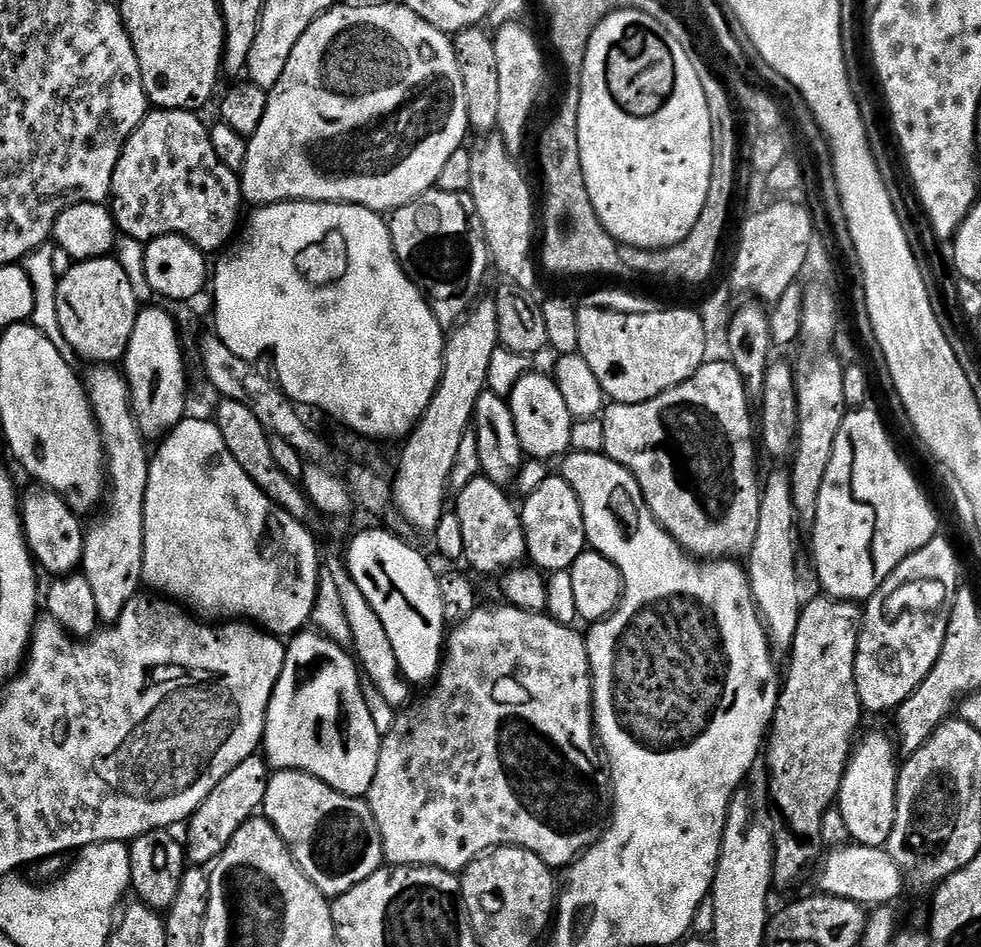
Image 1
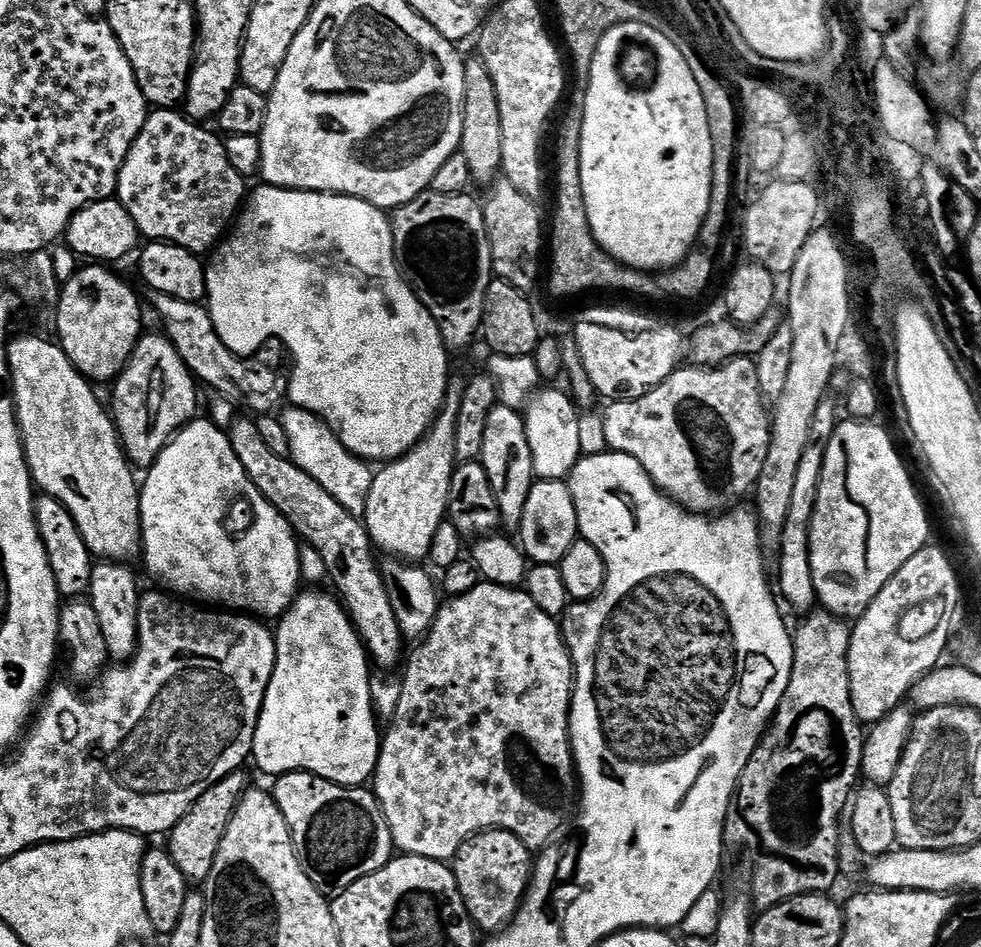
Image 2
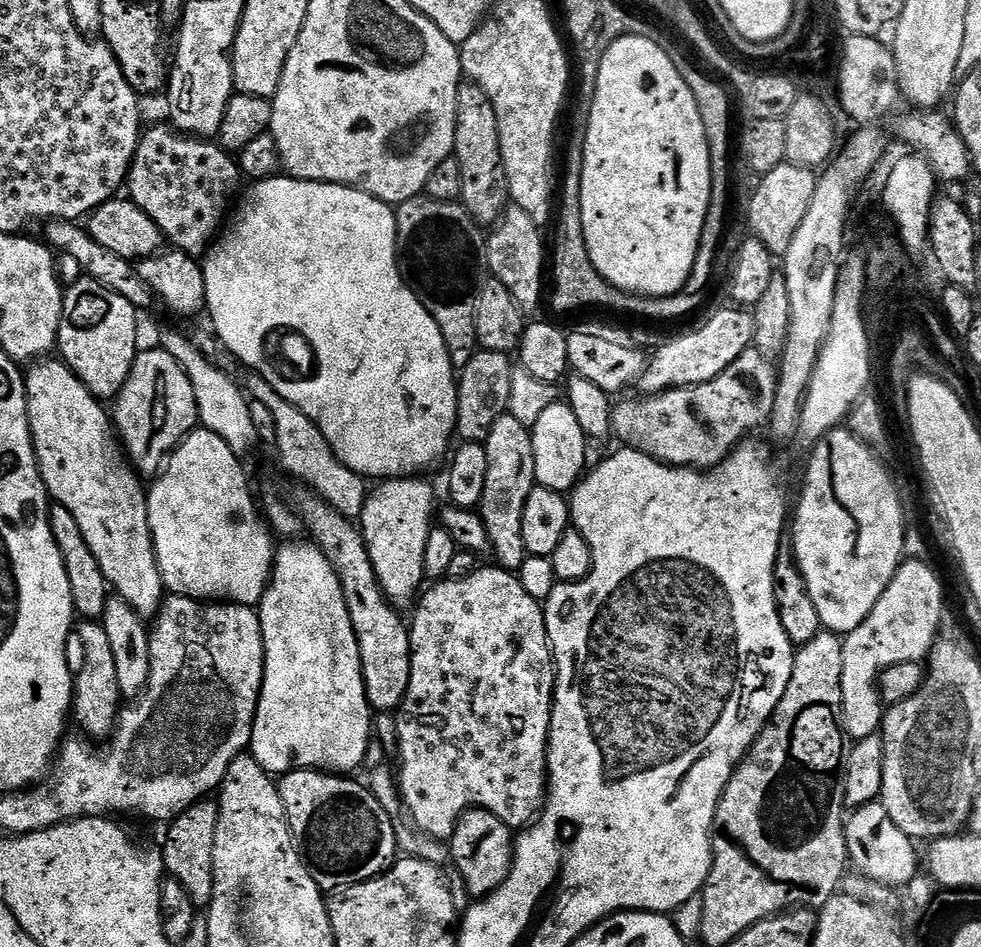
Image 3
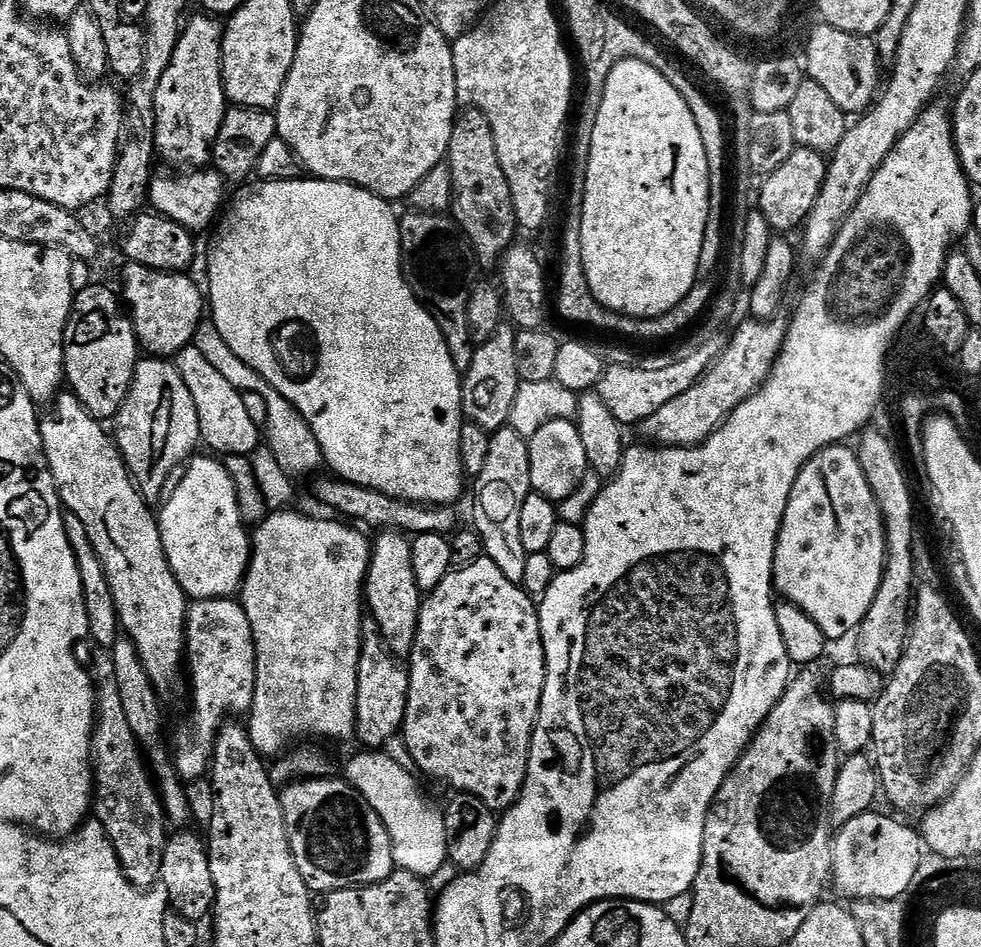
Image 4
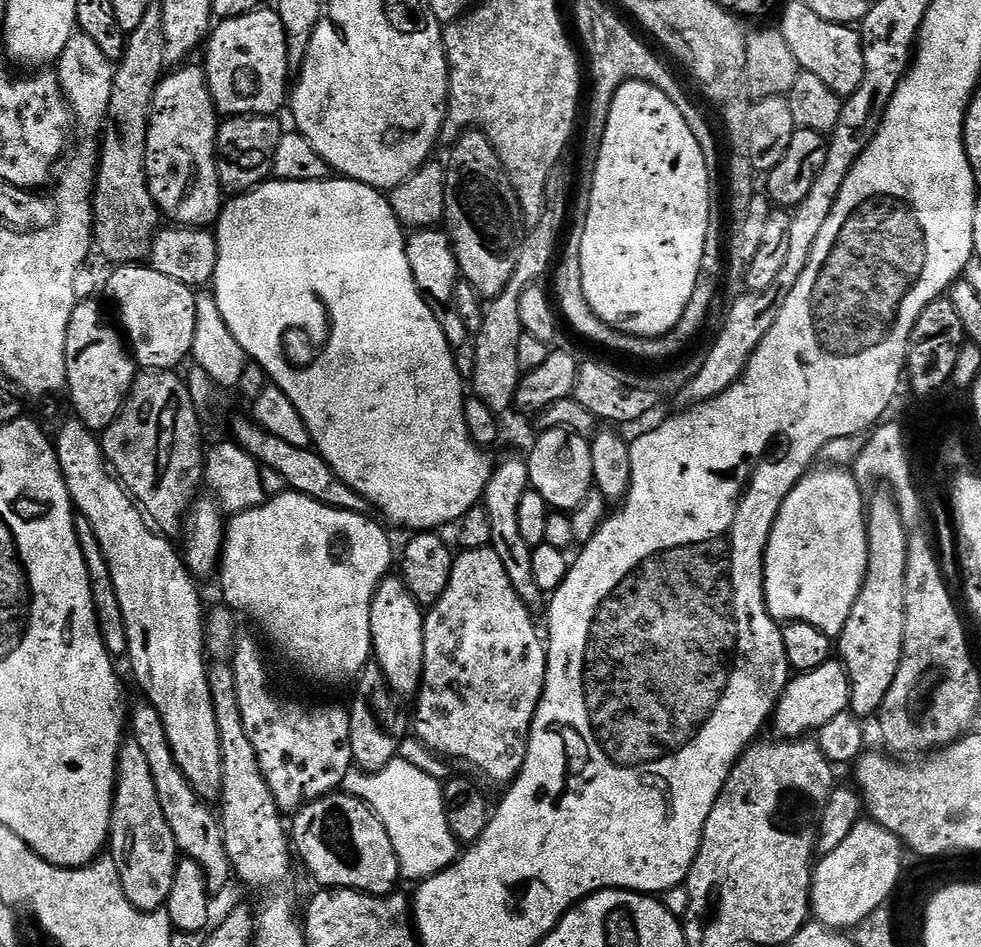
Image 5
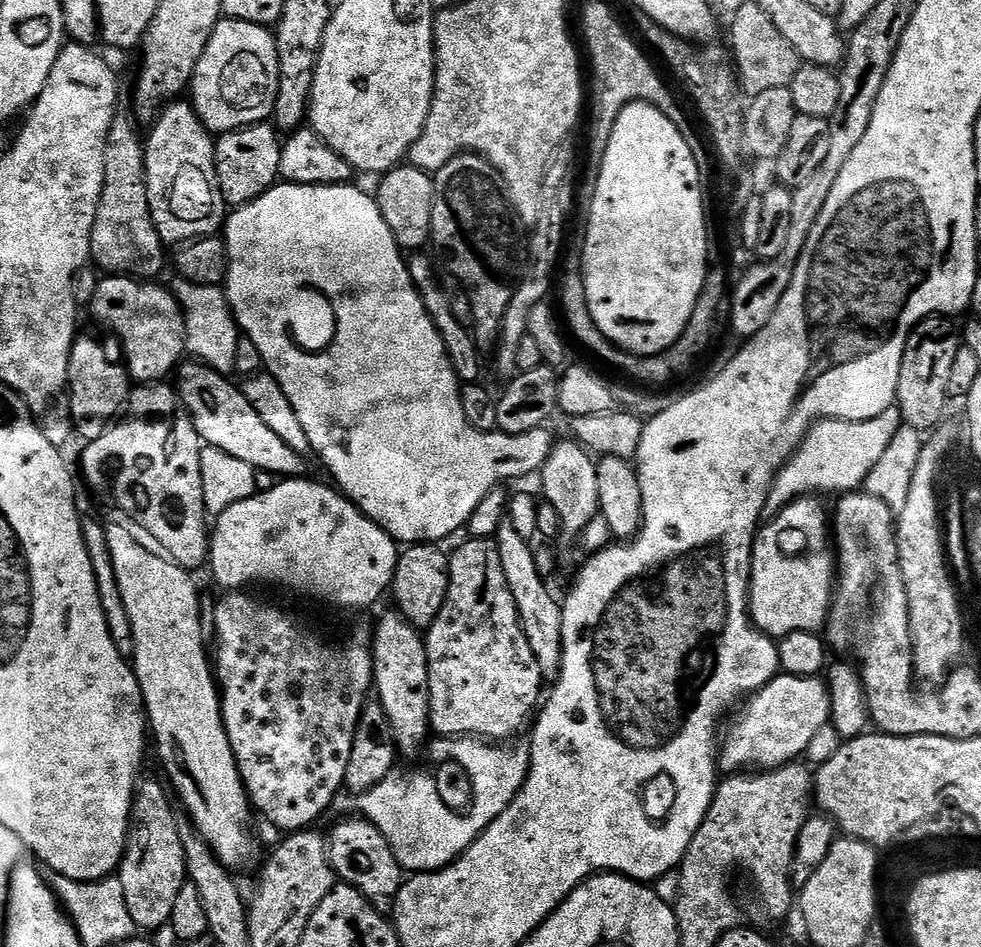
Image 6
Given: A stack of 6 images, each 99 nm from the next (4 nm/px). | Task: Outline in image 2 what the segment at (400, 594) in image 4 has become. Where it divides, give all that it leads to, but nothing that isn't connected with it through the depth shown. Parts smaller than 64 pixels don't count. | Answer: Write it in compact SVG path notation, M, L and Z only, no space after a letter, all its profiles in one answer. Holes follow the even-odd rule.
M449 379L448 397L444 399L436 422L428 433L405 456L385 463L381 467L384 469L375 473L362 519L368 529L368 537L381 553L385 552L385 557L401 562L424 562L430 557L434 533L448 514L450 486L457 465L454 434L464 385L463 379Z

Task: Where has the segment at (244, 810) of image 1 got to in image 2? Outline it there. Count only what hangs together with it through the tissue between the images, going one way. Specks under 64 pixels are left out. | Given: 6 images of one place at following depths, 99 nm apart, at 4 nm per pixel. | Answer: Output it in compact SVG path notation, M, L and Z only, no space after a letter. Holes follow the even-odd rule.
M247 771L231 772L222 782L214 782L186 814L175 824L172 831L167 833L166 847L174 858L174 866L182 870L182 874L189 882L202 882L214 870L214 858L218 854L218 846L222 846L222 834L226 834L226 826L230 826L230 818L238 806L241 796L248 791Z

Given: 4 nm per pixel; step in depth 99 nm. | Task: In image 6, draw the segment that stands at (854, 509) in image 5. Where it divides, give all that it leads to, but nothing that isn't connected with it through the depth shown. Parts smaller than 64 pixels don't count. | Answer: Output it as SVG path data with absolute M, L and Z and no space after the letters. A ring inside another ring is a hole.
M797 498L759 529L752 543L752 568L748 578L748 615L765 636L783 638L795 632L819 633L825 627L834 595L834 560L830 555L830 516L816 498Z

